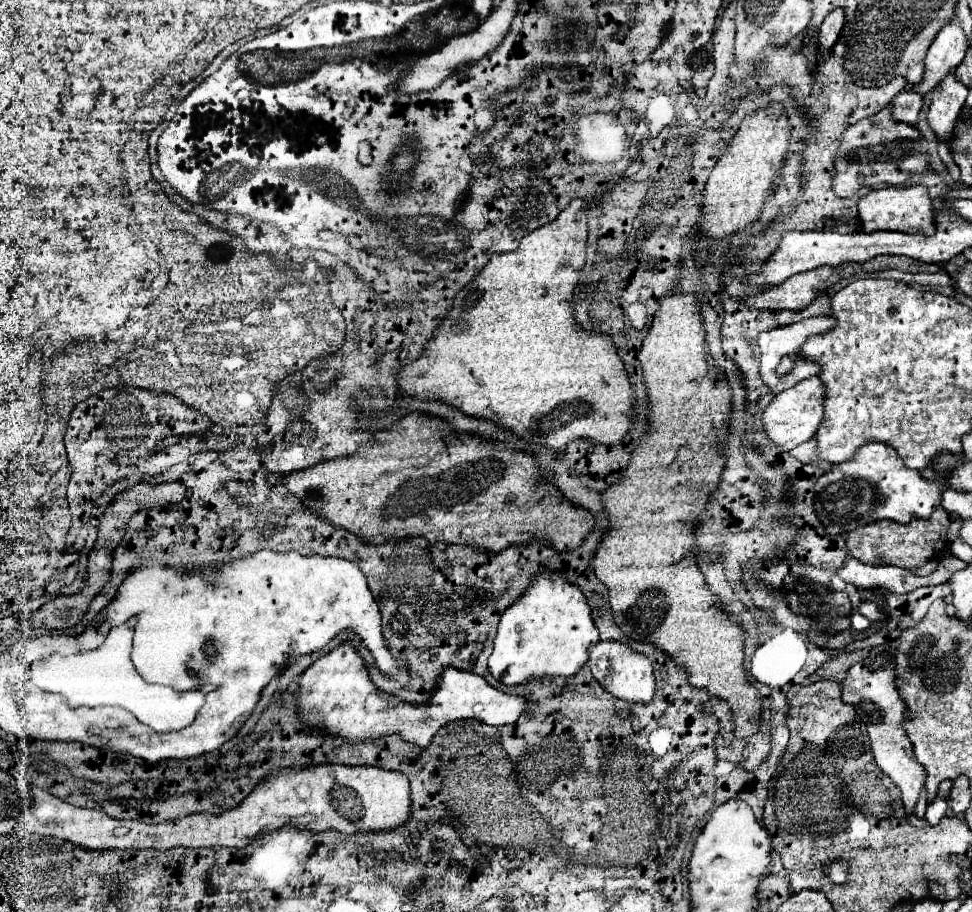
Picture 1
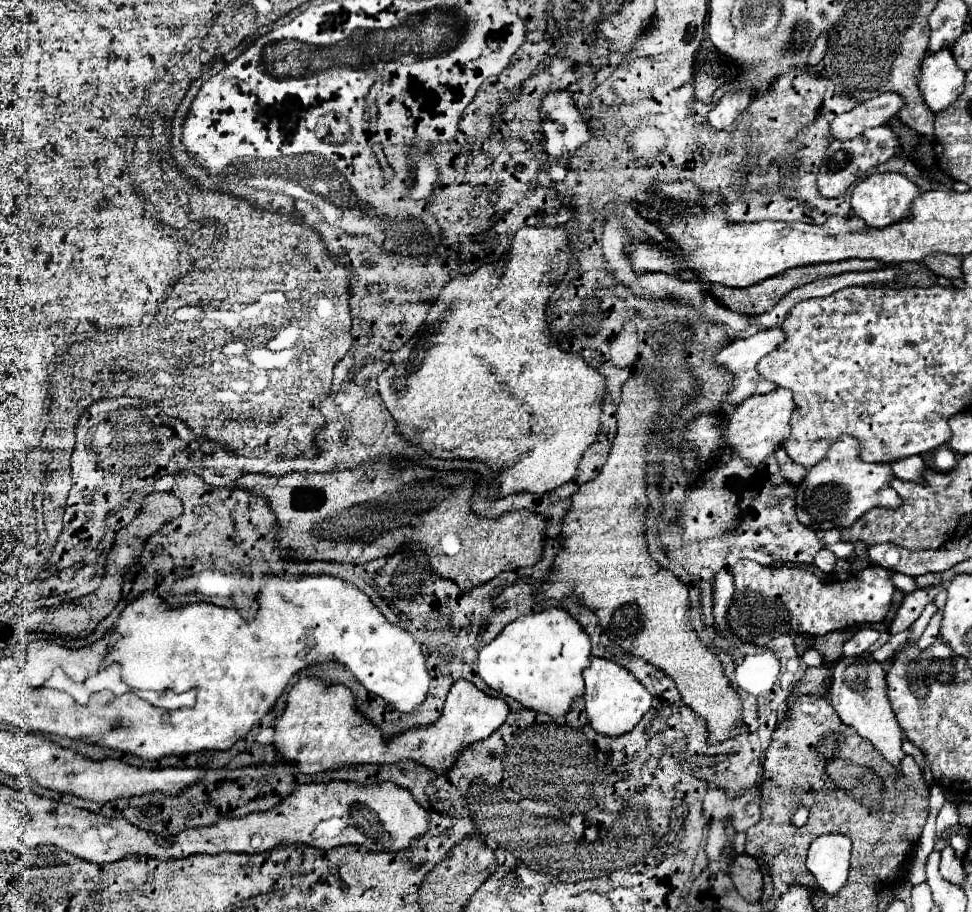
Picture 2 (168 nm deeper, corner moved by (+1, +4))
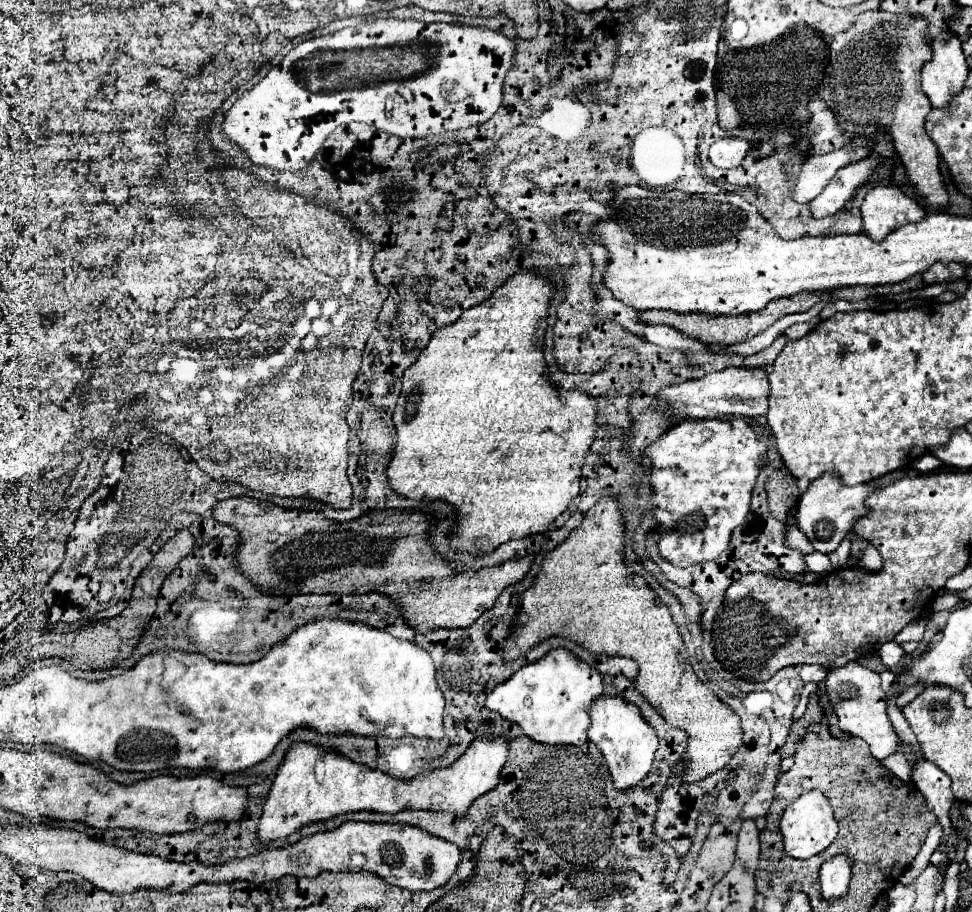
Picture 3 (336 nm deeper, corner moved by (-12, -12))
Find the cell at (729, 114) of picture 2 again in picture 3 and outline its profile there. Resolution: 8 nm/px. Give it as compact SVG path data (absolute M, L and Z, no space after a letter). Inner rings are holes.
M722 138L710 146L710 162L718 168L734 168L744 160L748 150L750 144L746 140Z

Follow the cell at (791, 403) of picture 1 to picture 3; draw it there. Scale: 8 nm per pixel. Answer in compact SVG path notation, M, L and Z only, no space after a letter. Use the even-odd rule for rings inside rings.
M700 418L684 420L668 428L654 444L650 444L644 456L650 460L650 488L652 488L652 512L658 522L656 544L662 560L674 566L692 566L714 560L728 544L736 526L744 524L750 512L750 494L758 478L758 460L766 452L764 436L756 434L744 418Z

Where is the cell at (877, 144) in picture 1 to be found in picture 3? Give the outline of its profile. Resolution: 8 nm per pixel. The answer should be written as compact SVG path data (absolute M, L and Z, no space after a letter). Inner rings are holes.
M864 158L860 162L840 168L840 172L836 172L836 176L828 182L828 186L810 202L812 216L826 218L844 208L844 204L852 200L856 188L870 178L876 166L878 166L876 158Z

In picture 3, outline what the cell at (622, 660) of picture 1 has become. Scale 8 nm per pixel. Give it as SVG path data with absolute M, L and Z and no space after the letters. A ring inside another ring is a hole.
M600 696L590 706L590 722L588 740L594 742L602 752L614 786L620 792L636 788L652 768L654 752L658 748L656 730L642 718L638 706L628 704L620 696Z

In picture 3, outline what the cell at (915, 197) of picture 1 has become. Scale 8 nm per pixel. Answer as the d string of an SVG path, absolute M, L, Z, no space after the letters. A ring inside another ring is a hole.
M892 186L872 188L866 194L860 210L864 232L876 242L882 242L896 228L910 222L920 222L926 216L924 208L914 198Z

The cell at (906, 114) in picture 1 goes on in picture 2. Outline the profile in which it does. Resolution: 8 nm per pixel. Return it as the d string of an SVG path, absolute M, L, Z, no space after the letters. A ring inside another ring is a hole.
M883 92L857 108L853 108L847 114L841 114L831 122L831 134L833 138L847 140L859 136L867 128L875 128L881 124L887 124L891 118L899 114L905 100L897 92Z

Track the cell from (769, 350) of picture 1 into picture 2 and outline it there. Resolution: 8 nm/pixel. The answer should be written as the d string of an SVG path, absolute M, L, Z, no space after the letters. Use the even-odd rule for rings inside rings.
M773 326L773 328L767 328L767 330L763 330L763 332L757 332L755 336L749 336L749 338L737 338L737 340L733 340L727 348L723 348L723 350L717 354L715 362L721 364L721 366L725 366L725 368L729 368L729 370L733 372L733 376L735 376L735 386L733 386L733 390L729 392L727 402L741 404L743 400L747 400L747 398L751 398L751 396L755 396L755 394L767 394L767 392L773 392L773 390L775 390L775 386L773 386L771 382L759 380L757 362L759 362L763 356L767 356L769 352L773 352L779 344L783 344L783 338L785 338L785 336L783 336L783 328L781 328L781 326Z

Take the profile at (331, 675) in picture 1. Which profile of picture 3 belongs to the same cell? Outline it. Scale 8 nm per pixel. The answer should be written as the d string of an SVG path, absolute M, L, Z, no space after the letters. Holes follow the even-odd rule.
M488 734L476 738L472 746L450 768L424 772L412 780L396 780L378 770L354 764L336 752L314 748L312 744L294 744L272 784L264 804L264 814L258 824L258 838L272 842L298 832L304 826L330 820L348 812L384 812L396 814L400 810L442 810L456 816L466 816L472 802L494 790L500 782L500 772L508 756L508 742L504 736L490 738Z

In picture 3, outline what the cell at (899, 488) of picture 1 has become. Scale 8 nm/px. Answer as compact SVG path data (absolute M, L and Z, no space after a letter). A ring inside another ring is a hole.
M826 472L822 478L810 482L808 490L800 496L796 504L796 526L806 534L812 546L822 554L832 554L842 538L852 530L854 522L866 514L864 500L872 494L872 484L844 486L834 472Z

